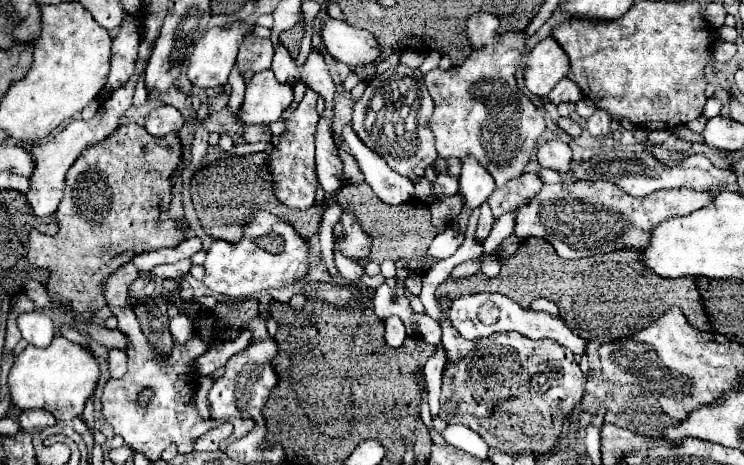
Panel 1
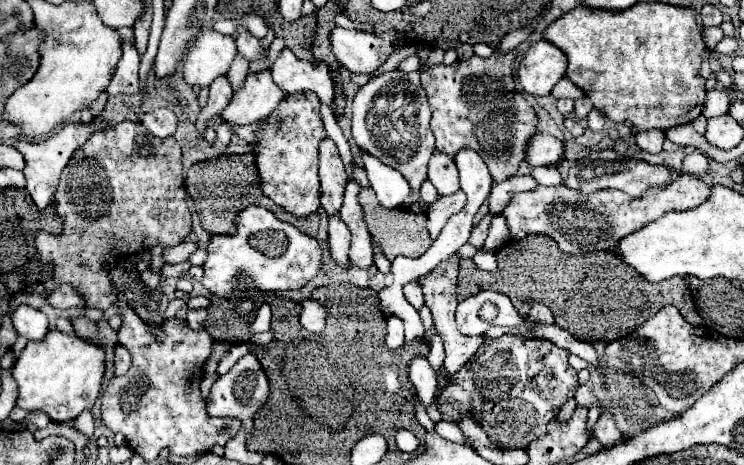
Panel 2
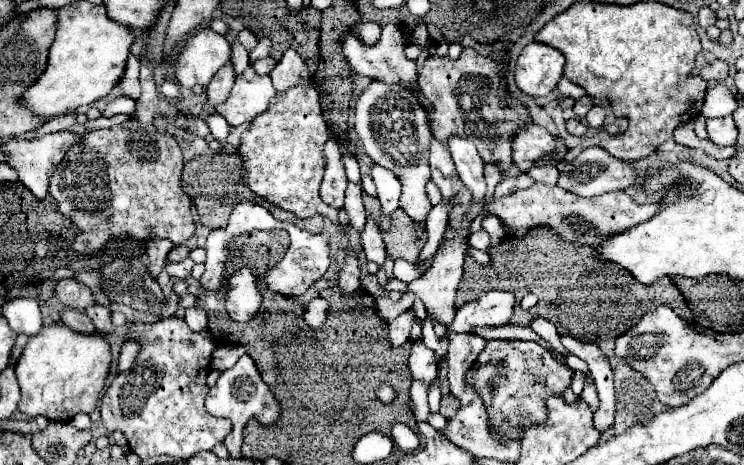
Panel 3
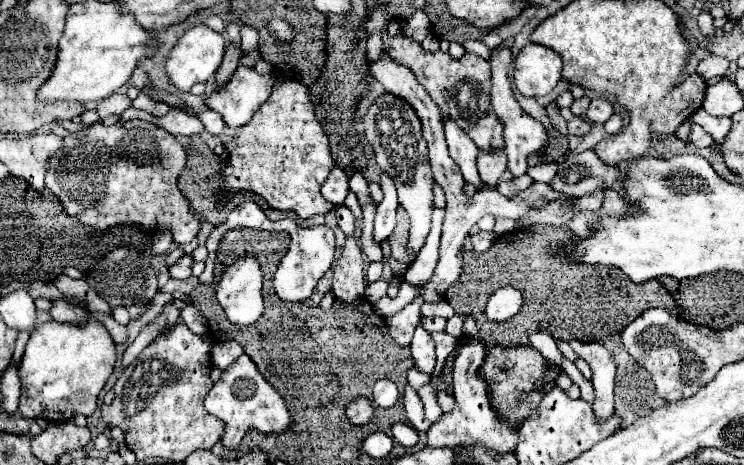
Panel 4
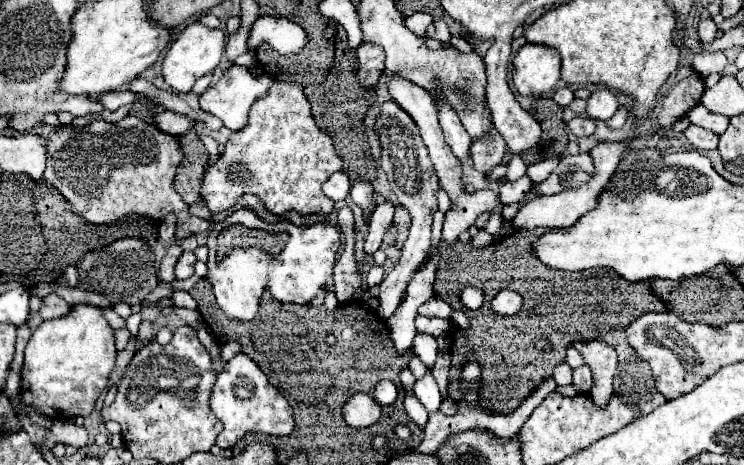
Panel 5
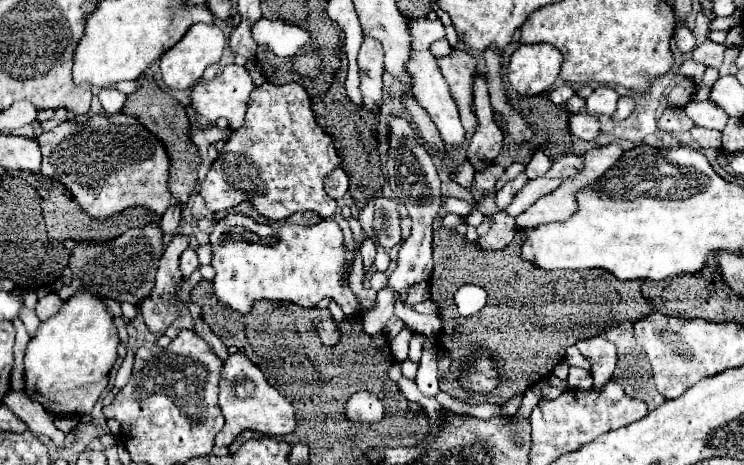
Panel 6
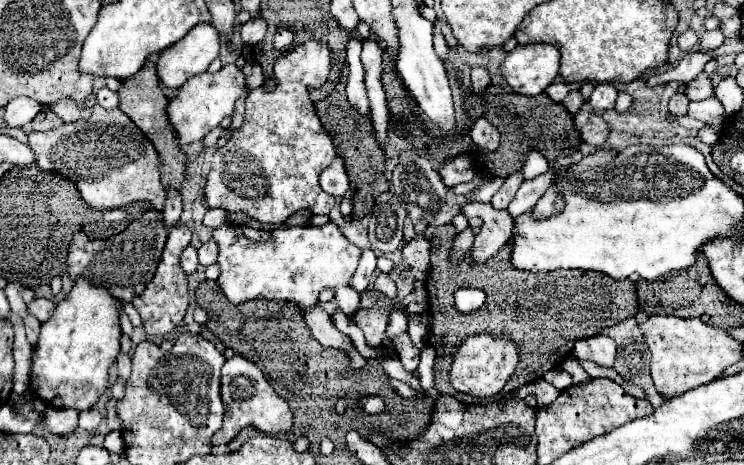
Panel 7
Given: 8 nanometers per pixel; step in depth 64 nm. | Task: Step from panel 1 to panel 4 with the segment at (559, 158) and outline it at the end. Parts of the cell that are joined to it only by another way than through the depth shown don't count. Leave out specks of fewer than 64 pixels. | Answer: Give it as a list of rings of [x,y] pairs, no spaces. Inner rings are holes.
[[[496,48],[492,52],[490,64],[492,64],[492,106],[496,110],[496,114],[500,116],[500,120],[504,122],[504,142],[506,142],[506,154],[508,154],[508,170],[512,172],[512,176],[522,176],[526,174],[528,168],[528,154],[538,152],[540,148],[544,148],[548,144],[548,132],[546,128],[534,120],[532,116],[528,116],[516,102],[512,90],[510,90],[510,82],[508,82],[508,66],[512,62],[512,52],[508,48]]]

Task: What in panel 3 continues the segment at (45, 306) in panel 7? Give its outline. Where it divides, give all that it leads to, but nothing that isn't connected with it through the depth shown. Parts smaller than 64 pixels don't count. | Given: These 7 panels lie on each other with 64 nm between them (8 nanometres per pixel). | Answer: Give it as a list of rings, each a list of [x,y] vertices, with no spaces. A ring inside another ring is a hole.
[[[64,308],[60,312],[64,324],[76,332],[90,334],[96,331],[92,320],[86,315],[85,312],[79,310],[70,310],[70,308]]]

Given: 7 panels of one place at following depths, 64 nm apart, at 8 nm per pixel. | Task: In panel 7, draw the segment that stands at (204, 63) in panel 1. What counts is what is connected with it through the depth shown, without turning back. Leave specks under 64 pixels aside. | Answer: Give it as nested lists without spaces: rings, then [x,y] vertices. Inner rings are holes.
[[[212,24],[194,26],[182,40],[172,44],[172,48],[166,48],[166,50],[160,52],[160,58],[158,58],[158,78],[160,78],[160,82],[164,86],[172,88],[172,90],[178,90],[180,86],[186,84],[188,78],[206,72],[210,62],[220,54],[220,46],[222,46],[222,38]]]

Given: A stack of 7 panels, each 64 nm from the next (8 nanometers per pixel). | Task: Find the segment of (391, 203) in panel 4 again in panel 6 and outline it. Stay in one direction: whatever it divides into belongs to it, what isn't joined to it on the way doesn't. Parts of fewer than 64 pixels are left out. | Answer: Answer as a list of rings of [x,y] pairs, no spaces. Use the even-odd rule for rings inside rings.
[[[368,238],[364,244],[362,244],[362,258],[364,258],[364,270],[368,272],[374,264],[374,256],[376,256],[376,242],[372,238]]]

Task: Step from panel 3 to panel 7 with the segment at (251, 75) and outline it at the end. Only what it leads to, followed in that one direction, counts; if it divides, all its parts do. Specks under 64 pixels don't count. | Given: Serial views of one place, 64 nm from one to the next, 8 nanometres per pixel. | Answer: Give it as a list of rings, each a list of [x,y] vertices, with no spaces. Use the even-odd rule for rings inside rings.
[[[226,64],[222,66],[220,72],[216,74],[198,74],[192,80],[188,80],[174,98],[170,98],[168,104],[168,118],[174,124],[178,132],[178,142],[180,146],[186,146],[194,140],[202,140],[210,130],[214,130],[222,118],[232,118],[236,110],[236,100],[246,98],[248,94],[248,84],[246,76],[236,64]]]

